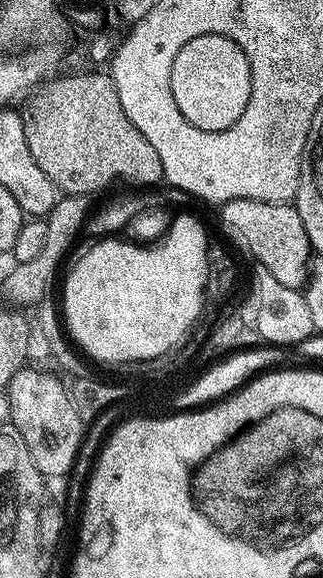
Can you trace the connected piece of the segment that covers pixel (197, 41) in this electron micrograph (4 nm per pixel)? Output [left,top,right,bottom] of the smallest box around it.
[170,35,251,132]

